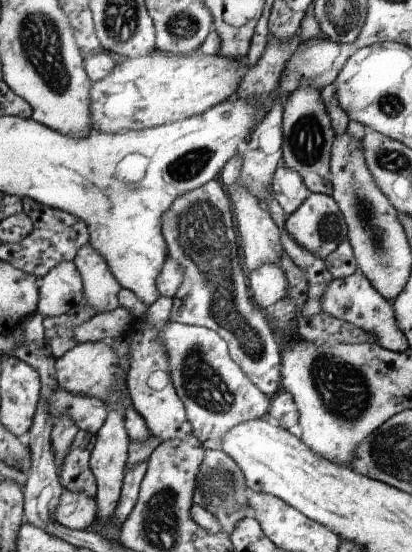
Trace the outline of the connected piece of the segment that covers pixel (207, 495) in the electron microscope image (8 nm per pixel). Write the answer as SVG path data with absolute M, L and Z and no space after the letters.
M206 449L201 471L197 479L197 489L194 493L194 503L198 503L210 509L222 521L225 531L231 535L234 527L246 516L255 516L255 509L250 508L250 487L246 485L242 467L232 459L224 450Z

